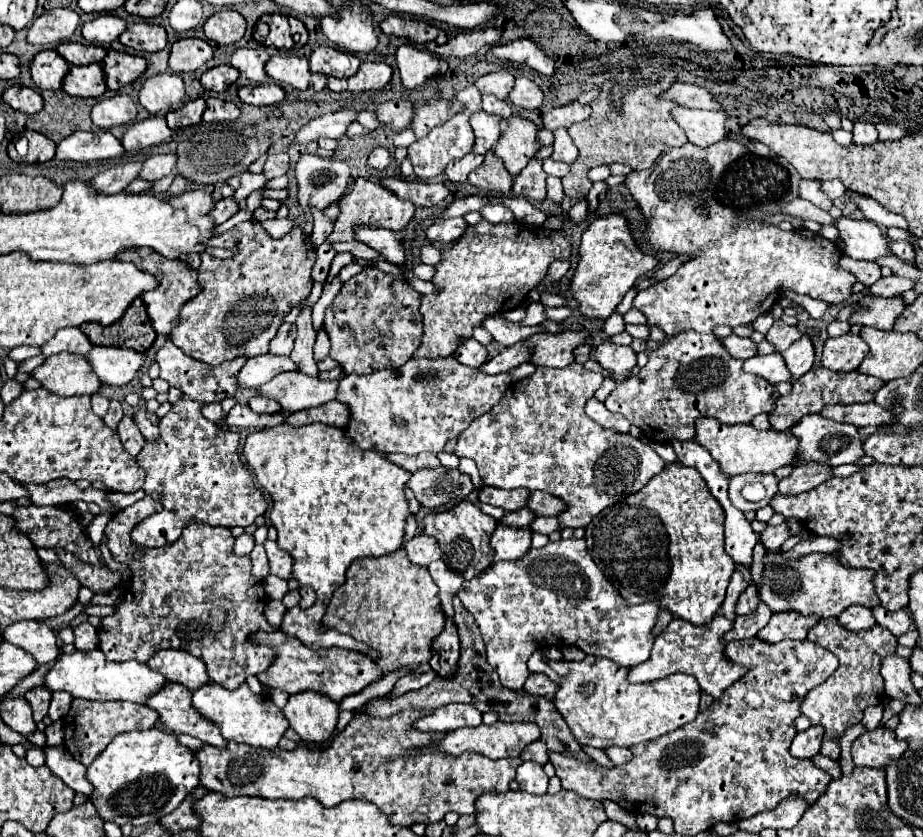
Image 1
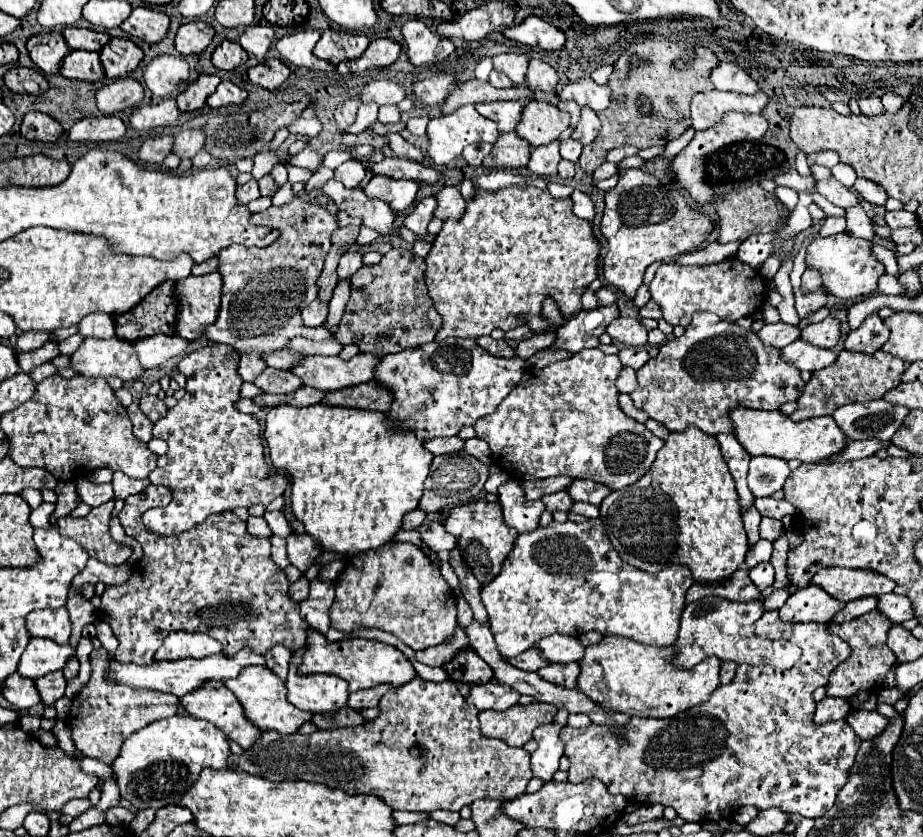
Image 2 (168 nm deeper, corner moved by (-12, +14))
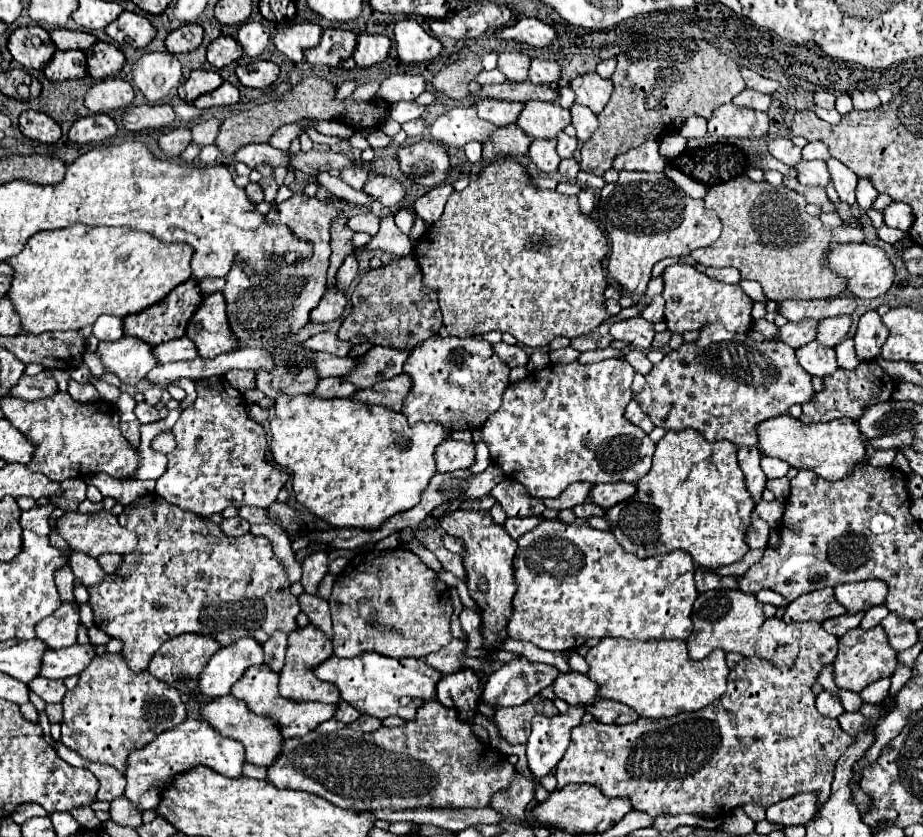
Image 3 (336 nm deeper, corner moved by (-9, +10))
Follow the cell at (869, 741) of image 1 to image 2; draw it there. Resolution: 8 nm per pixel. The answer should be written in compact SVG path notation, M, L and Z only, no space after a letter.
M857 710L853 712L849 718L847 718L849 726L855 730L855 734L861 738L861 740L869 740L869 738L875 738L879 736L889 724L891 720L881 716L879 712L869 712L869 710Z

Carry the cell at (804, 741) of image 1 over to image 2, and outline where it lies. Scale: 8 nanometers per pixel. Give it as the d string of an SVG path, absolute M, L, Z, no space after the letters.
M823 698L817 704L813 722L817 726L821 726L821 724L827 724L827 722L833 722L833 720L843 720L847 716L849 708L851 708L849 702L843 702L841 698Z

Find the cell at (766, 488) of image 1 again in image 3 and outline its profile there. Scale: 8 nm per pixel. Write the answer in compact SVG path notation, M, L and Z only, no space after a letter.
M764 456L762 458L762 468L764 468L764 472L766 472L768 478L782 478L790 470L790 464L784 462L784 460L780 460L780 458L768 458L768 456Z

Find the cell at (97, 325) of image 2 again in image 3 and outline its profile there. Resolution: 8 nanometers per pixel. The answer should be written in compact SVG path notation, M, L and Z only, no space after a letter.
M100 316L92 328L98 340L120 340L124 336L124 320L116 316Z

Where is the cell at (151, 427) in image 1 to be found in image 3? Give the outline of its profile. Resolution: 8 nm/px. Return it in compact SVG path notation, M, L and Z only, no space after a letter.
M140 402L140 404L136 404L136 408L134 408L134 414L136 414L136 418L138 418L142 424L160 420L160 414L158 414L158 410L156 410L154 406L146 404L146 402Z

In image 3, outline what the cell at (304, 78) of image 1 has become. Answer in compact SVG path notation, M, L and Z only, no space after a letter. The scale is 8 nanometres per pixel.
M302 22L290 28L282 28L274 36L276 48L286 54L292 62L302 62L304 60L304 50L310 46L316 46L320 42L322 28L314 22Z

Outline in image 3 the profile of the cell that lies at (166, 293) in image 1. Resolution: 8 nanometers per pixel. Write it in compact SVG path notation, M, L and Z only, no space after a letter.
M208 294L192 316L186 336L196 344L202 358L216 358L218 354L232 352L240 346L230 330L226 316L226 302L222 294Z

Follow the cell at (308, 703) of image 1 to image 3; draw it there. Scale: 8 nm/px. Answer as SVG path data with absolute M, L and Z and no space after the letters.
M308 624L304 628L298 628L288 634L288 648L286 652L284 668L280 672L280 696L296 702L324 702L324 704L336 704L340 700L340 692L336 686L322 682L314 676L312 668L324 662L333 655L333 645L330 638L316 628L314 624Z

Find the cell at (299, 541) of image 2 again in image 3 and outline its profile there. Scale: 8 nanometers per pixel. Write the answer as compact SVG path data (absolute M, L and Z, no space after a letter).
M316 552L302 564L302 586L306 594L318 594L318 586L322 578L328 574L328 556L324 552Z

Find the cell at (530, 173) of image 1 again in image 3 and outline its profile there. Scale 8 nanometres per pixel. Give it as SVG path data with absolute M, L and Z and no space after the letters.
M536 138L530 144L528 156L542 172L556 172L558 170L560 156L556 152L556 140L554 138Z

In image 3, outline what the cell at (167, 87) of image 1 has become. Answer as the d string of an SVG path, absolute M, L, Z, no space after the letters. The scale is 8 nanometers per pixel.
M148 52L134 62L134 84L150 100L158 102L180 84L180 62L170 52Z

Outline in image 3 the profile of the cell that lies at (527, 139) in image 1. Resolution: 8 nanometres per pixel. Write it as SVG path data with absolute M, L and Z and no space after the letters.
M530 100L524 104L516 124L520 124L530 138L556 138L556 134L570 124L570 110L562 108L560 104Z

